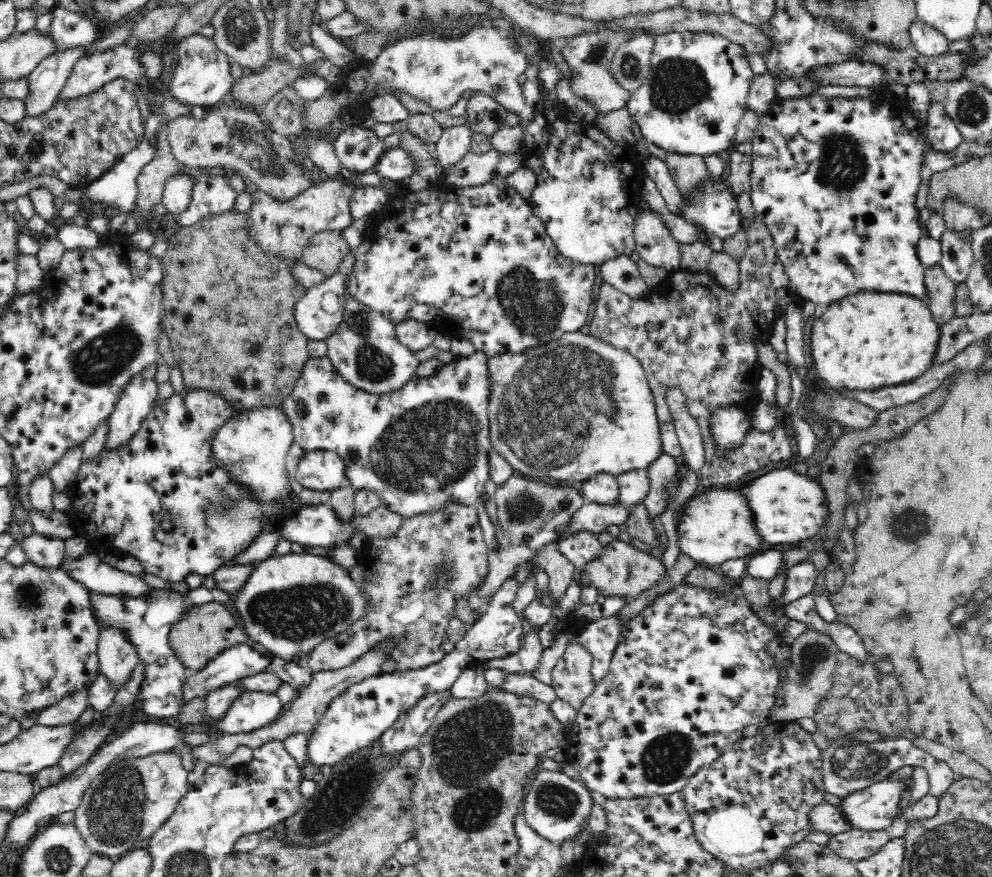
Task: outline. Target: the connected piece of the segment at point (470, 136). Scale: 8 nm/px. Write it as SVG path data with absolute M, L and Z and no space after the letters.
M465 124L443 129L441 137L434 144L442 168L458 162L471 149L470 144L474 139L474 133Z

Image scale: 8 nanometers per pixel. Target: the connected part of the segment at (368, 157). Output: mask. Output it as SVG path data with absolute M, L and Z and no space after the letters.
M350 126L333 145L346 173L351 174L372 171L387 149L383 139L372 129L362 126Z

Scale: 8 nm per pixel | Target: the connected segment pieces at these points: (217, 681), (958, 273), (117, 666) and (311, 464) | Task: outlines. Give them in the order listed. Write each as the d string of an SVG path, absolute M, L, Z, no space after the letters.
M249 641L233 644L217 654L201 671L186 678L186 681L183 682L184 702L188 702L195 696L206 695L208 691L220 688L224 683L267 672L275 664L275 657L272 652Z
M946 228L942 240L940 240L942 250L941 267L954 283L968 280L972 264L975 257L973 249L968 243L967 234L954 234Z
M116 625L101 627L97 653L99 672L118 686L129 679L139 661L138 647L132 643L126 629Z
M311 451L298 464L296 481L304 489L331 494L348 484L347 465L333 451Z

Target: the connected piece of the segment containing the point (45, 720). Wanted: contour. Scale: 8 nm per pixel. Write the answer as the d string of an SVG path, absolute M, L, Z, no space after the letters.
M88 687L65 694L62 700L40 711L36 724L61 725L75 721L88 708Z

